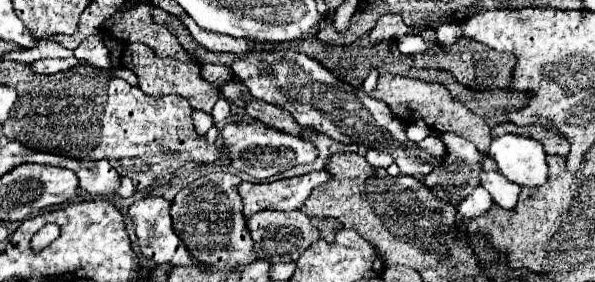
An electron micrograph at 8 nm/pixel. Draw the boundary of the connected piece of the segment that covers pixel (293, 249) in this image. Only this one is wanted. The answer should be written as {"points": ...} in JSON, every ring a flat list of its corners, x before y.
{"points":[[260,211,252,217,246,219,248,233,254,241,254,249,258,259,272,261,274,263,288,263,288,261,298,261,298,257,304,253,304,249,316,242,319,238,318,230,312,225,310,218,298,211,282,213,282,211]]}

